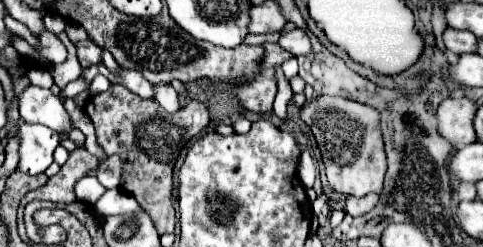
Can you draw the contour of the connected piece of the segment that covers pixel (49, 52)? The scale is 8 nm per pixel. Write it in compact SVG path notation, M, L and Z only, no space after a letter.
M44 28L44 32L42 32L40 36L36 36L36 38L38 38L38 42L40 42L40 50L36 50L40 58L48 60L52 66L62 64L62 62L66 60L68 52L66 52L64 44L62 44L50 30Z

